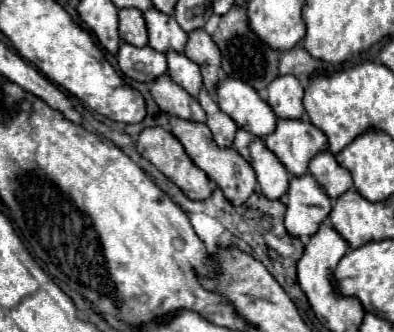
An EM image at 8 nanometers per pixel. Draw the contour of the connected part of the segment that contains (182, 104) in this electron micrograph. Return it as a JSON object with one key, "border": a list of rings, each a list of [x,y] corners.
{"border":[[[166,73],[154,79],[150,93],[158,103],[158,107],[168,115],[204,123],[204,109],[200,107],[198,99],[192,97],[188,91],[184,91],[178,83],[174,83]]]}

